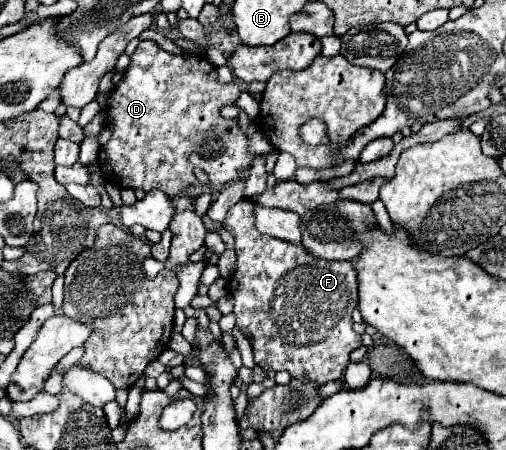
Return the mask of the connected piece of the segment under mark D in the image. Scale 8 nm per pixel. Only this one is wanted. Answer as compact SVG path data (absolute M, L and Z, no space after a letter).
M141 40L131 56L131 66L125 72L125 78L119 86L113 90L113 98L107 106L109 124L113 126L111 140L102 146L98 156L99 169L103 178L113 182L115 186L123 188L141 188L145 192L149 190L161 190L169 196L179 196L185 192L189 184L195 186L195 196L203 194L201 182L195 178L193 168L199 166L207 172L213 194L219 192L227 182L233 182L241 178L247 168L251 166L251 160L255 156L249 156L247 152L247 136L239 128L237 120L223 118L219 114L221 106L235 104L241 94L241 88L237 84L219 84L217 82L217 68L207 62L205 56L195 54L169 54L157 42L153 40Z

